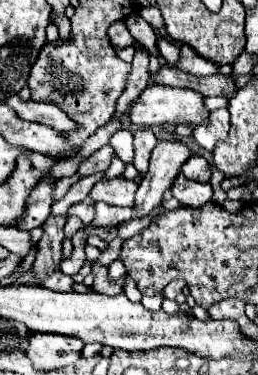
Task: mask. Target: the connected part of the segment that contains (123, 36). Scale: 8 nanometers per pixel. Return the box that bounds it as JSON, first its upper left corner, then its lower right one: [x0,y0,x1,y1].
[108,20,134,48]

